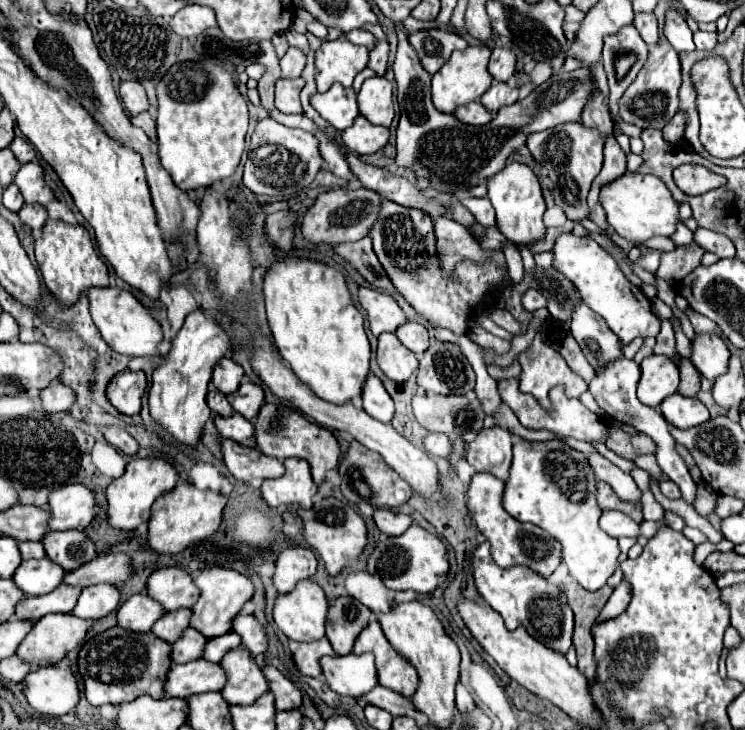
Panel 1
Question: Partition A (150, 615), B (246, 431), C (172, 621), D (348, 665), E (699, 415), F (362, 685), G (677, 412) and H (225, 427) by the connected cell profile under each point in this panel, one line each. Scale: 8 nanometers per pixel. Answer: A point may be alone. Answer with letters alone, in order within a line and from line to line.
A
B H
C
D F
E G

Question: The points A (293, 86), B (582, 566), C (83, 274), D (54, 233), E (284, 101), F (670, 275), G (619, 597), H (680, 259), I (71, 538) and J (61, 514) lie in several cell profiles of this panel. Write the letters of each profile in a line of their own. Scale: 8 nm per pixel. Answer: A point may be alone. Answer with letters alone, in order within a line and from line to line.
A E
B
C D
F H
G
I
J

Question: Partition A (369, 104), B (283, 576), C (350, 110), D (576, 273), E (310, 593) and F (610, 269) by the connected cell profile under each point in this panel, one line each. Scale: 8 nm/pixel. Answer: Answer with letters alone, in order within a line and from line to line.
A
B
C
D F
E

